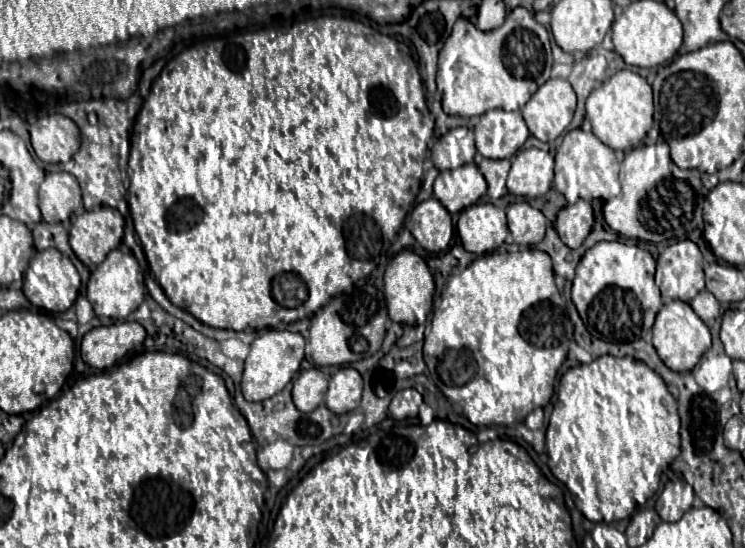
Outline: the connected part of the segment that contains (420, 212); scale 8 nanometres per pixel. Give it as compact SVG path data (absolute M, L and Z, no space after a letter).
M428 198L410 212L410 232L424 250L442 252L452 240L454 226L448 210L436 198Z

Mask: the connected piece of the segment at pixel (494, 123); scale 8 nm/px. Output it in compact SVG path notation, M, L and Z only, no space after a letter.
M490 110L482 114L474 134L478 152L492 160L512 158L530 136L522 114L506 110Z

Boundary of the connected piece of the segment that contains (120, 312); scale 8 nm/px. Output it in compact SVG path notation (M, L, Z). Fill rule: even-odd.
M112 250L106 256L106 260L96 266L96 270L90 274L88 280L88 300L98 318L124 320L130 312L134 312L144 302L144 294L146 294L146 286L144 286L142 268L138 266L132 254L122 254L120 250Z

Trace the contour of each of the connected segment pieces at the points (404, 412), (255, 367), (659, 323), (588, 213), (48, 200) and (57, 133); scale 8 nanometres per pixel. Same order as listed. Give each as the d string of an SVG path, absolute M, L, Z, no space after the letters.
M414 388L400 390L390 402L390 414L392 414L394 420L404 420L404 418L418 416L420 404L422 404L420 392L416 392Z
M267 329L250 344L250 354L244 362L242 374L242 394L248 402L260 402L278 394L296 372L304 358L304 338L302 334L288 330Z
M670 300L658 312L658 318L652 328L652 344L660 356L660 360L674 372L690 372L700 356L710 348L710 330L696 316L692 306L682 300Z
M578 200L576 204L568 204L558 212L554 228L560 240L568 248L578 248L584 242L584 238L590 234L592 224L594 224L594 214L590 202Z
M44 172L45 177L38 190L42 218L50 224L64 222L82 204L82 190L72 174L56 172L45 176Z
M62 114L40 118L30 126L32 148L42 162L68 162L80 146L78 126Z

